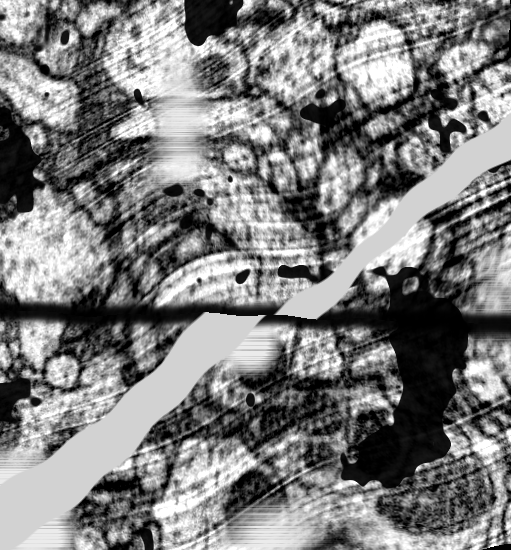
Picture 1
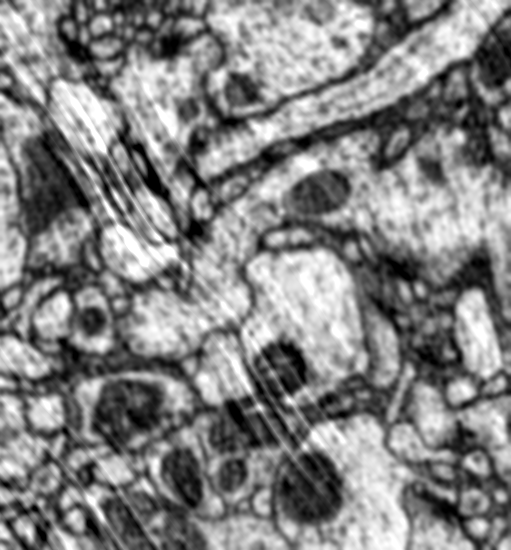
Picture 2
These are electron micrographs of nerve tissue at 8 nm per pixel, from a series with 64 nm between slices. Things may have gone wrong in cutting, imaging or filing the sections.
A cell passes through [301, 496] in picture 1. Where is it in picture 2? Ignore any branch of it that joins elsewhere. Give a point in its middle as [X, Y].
[262, 499]

